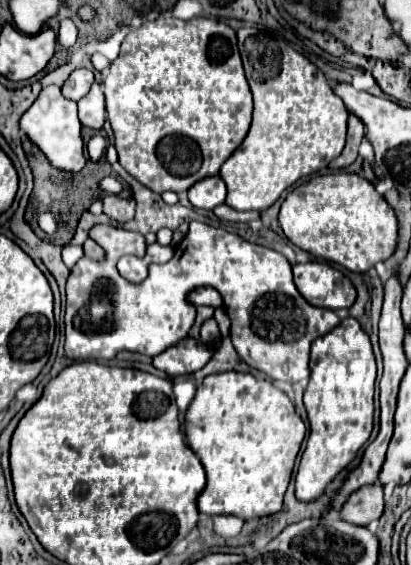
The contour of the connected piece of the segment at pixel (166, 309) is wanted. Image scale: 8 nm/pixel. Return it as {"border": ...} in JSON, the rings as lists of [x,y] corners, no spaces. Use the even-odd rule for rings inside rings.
{"border":[[[193,221],[189,225],[189,233],[185,239],[175,245],[175,255],[171,261],[165,264],[151,263],[149,265],[149,277],[135,285],[127,279],[123,279],[117,271],[117,261],[123,255],[145,255],[145,239],[141,233],[127,231],[123,227],[115,225],[93,225],[89,231],[89,237],[105,249],[105,261],[93,261],[87,257],[81,257],[75,267],[71,269],[71,275],[67,279],[67,311],[65,311],[65,353],[73,361],[83,359],[113,359],[119,351],[137,351],[149,357],[155,357],[163,353],[167,347],[185,338],[193,321],[195,321],[195,307],[187,302],[187,295],[199,285],[215,287],[223,295],[225,311],[231,319],[231,341],[235,345],[235,351],[239,357],[249,365],[263,373],[267,373],[273,381],[287,381],[297,383],[301,379],[309,377],[309,347],[311,343],[337,327],[341,323],[339,315],[331,309],[321,309],[309,305],[301,293],[295,289],[291,265],[289,261],[279,255],[273,249],[267,249],[263,245],[249,243],[241,239],[239,235],[227,233],[225,229],[215,229],[205,223]]]}

